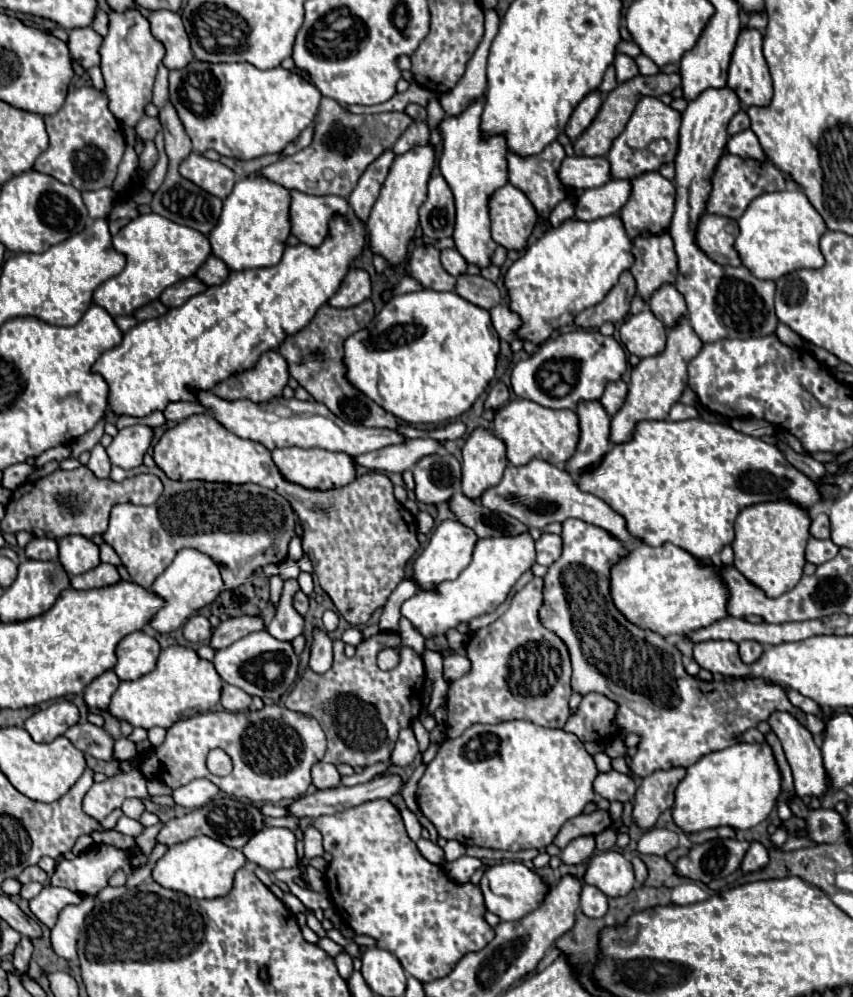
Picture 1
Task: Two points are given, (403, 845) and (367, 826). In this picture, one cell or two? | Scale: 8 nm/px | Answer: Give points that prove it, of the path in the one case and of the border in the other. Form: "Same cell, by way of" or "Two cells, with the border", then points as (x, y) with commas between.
Same cell, by way of (373, 834)

